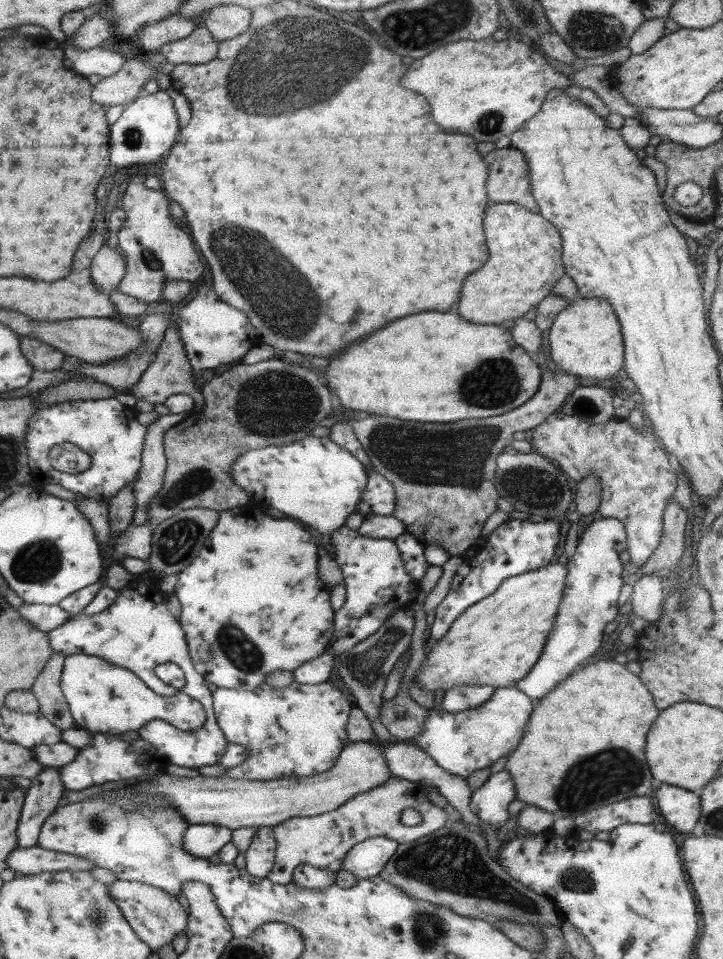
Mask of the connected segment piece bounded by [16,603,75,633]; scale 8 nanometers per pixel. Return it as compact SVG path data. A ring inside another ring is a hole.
M24 603L17 611L38 630L49 633L75 614L68 614L58 605Z

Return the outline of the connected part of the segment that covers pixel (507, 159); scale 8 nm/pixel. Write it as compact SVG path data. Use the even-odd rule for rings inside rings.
M512 146L496 148L484 156L488 164L488 198L494 203L514 203L538 214L538 203L532 196L527 158Z

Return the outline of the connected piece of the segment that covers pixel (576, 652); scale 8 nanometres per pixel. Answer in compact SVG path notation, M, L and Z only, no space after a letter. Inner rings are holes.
M603 517L580 532L574 555L565 561L568 576L553 627L544 643L543 654L540 654L530 672L515 684L533 702L545 697L559 682L580 668L587 658L596 655L606 624L619 617L622 610L616 603L623 586L623 565L619 556L626 546L624 526L616 518Z

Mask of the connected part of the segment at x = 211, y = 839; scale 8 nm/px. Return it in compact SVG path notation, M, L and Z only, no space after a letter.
M191 824L184 833L185 849L196 858L209 859L231 841L233 830L213 824Z

